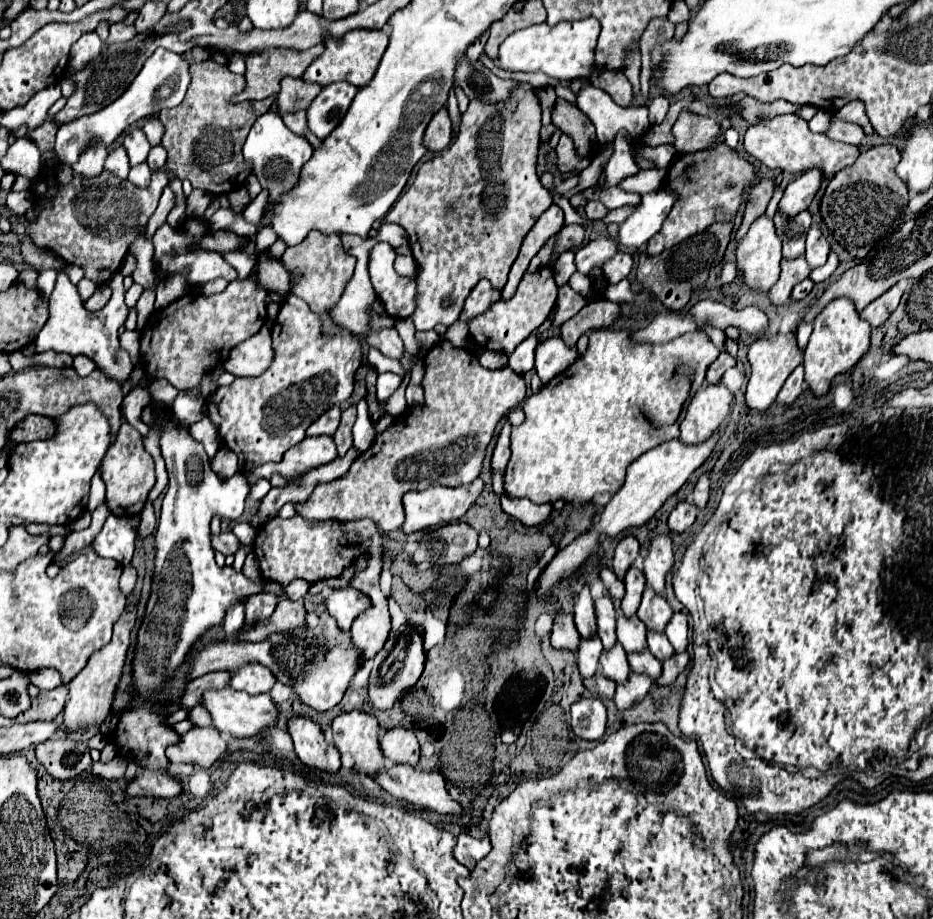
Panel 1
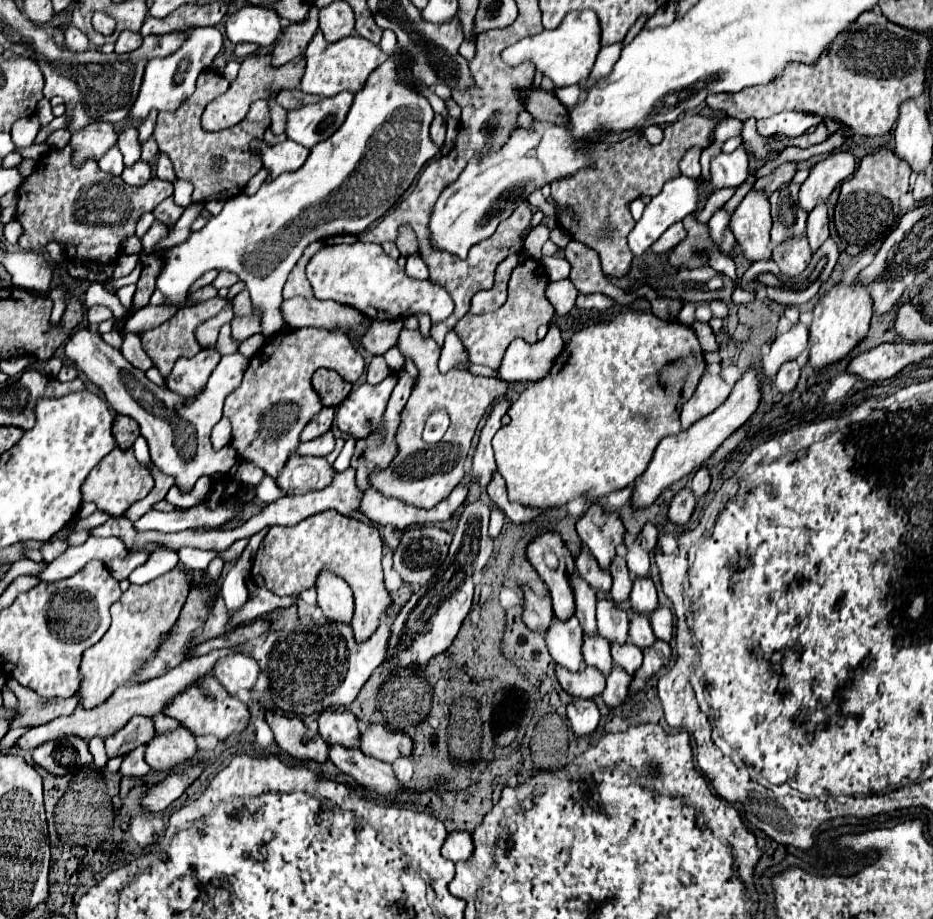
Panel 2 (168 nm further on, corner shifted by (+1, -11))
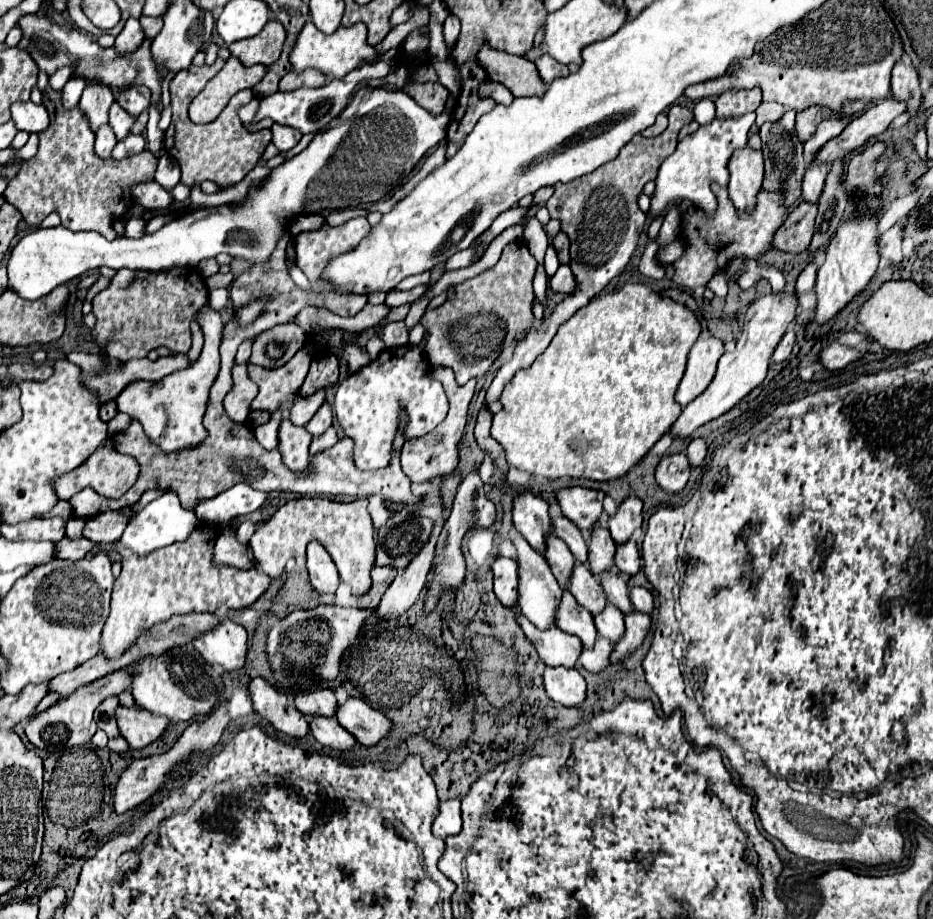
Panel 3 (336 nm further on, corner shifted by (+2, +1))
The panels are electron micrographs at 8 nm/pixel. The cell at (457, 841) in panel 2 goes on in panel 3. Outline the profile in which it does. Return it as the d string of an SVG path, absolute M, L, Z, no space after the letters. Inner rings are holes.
M446 799L438 803L438 815L432 823L432 831L436 837L450 837L460 833L462 817L460 817L460 799Z

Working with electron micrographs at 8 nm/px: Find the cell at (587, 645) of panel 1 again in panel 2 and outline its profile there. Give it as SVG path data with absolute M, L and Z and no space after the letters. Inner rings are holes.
M577 619L553 621L553 627L545 633L545 641L551 657L567 671L581 671L583 667L583 631Z

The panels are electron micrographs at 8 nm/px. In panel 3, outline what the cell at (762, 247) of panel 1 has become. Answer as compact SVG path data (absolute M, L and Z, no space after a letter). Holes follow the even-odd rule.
M742 147L732 153L732 159L728 161L728 193L734 201L734 207L738 213L752 211L758 191L762 189L762 153L752 147Z

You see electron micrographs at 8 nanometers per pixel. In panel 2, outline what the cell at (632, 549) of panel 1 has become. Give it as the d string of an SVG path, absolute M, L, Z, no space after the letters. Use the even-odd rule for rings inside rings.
M593 507L581 517L577 523L577 533L581 541L593 551L597 563L609 571L611 561L615 559L617 545L623 545L625 539L625 527L617 513L607 513L605 523L599 527L593 523Z

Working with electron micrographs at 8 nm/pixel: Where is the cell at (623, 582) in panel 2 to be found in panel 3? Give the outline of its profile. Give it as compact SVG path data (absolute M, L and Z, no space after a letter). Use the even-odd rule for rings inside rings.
M602 515L600 521L590 531L590 544L588 545L588 567L594 575L606 571L612 565L612 551L616 551L616 543L608 535L608 515Z

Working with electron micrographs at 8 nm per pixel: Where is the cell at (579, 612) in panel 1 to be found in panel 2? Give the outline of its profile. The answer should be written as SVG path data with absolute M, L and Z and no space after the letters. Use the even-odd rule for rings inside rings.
M557 533L535 537L527 547L527 557L551 591L557 619L575 617L575 595L571 587L575 561L561 537Z

